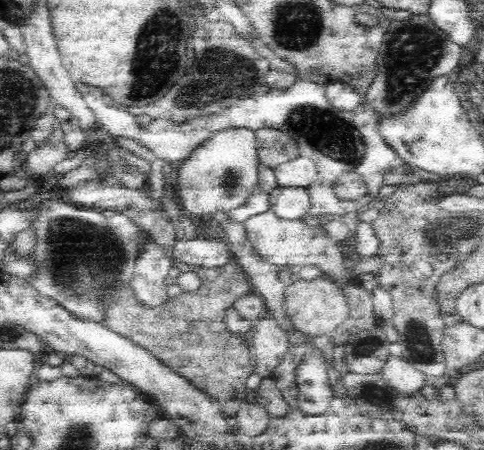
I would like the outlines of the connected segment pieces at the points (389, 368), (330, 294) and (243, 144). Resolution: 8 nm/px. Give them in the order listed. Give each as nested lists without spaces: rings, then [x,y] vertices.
[[[388,356],[380,373],[392,388],[405,396],[421,390],[430,381],[424,373],[413,368],[409,361],[398,356]]]
[[[319,275],[312,280],[298,278],[286,286],[286,311],[292,319],[292,325],[299,332],[308,336],[331,335],[348,318],[349,300],[346,299],[345,289],[325,275]]]
[[[225,128],[213,135],[194,148],[184,160],[181,160],[180,168],[178,168],[179,175],[173,181],[173,189],[178,195],[180,211],[197,221],[208,219],[213,216],[214,212],[227,213],[244,206],[258,185],[259,158],[255,131],[249,128]]]

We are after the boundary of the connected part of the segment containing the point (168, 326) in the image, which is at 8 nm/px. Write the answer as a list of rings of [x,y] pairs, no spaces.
[[[237,262],[220,268],[195,267],[194,270],[200,275],[202,286],[192,292],[182,291],[158,308],[138,304],[131,288],[110,292],[108,297],[116,298],[116,302],[108,310],[104,324],[148,350],[159,362],[216,400],[224,415],[233,421],[245,402],[246,380],[255,371],[255,361],[248,339],[229,332],[225,315],[236,300],[252,292],[252,286]]]

